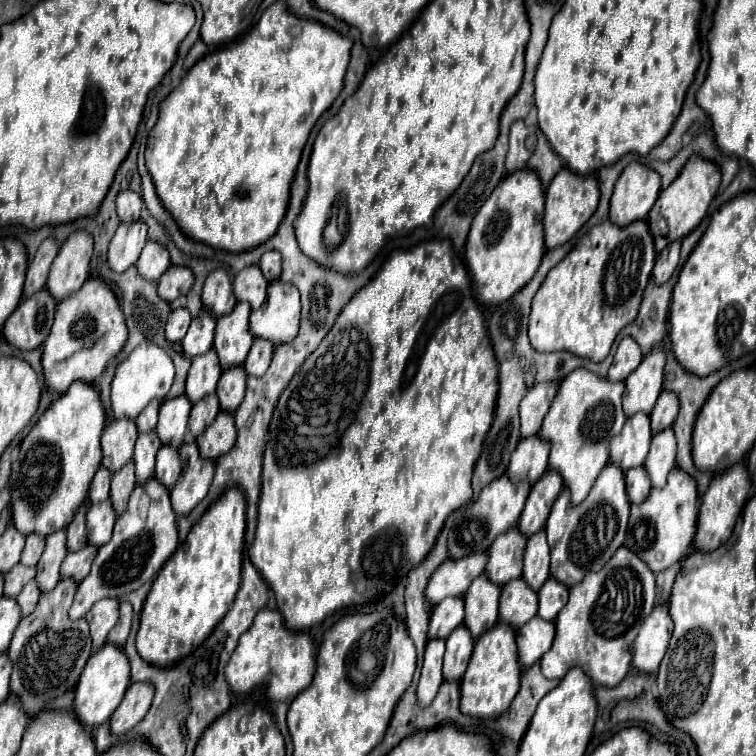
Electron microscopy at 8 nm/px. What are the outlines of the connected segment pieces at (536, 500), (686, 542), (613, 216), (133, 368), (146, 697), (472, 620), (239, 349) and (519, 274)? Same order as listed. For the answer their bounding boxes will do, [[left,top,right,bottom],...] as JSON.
[[518,471,562,537],[626,467,698,573],[610,161,660,227],[110,343,174,419],[110,683,154,735],[464,575,500,639],[214,303,254,369],[466,169,544,305]]

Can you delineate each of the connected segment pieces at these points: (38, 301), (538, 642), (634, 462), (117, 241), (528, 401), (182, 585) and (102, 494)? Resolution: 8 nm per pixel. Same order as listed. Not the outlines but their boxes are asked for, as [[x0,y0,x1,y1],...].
[[4,289,56,351],[516,617,556,669],[608,413,650,471],[108,221,148,273],[520,381,558,437],[136,491,246,667],[90,467,110,503]]

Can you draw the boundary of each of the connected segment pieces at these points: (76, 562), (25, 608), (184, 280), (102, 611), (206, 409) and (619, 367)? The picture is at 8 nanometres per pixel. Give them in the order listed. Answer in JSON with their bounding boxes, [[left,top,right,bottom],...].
[[60,545,96,583],[16,581,40,615],[158,265,194,301],[86,599,118,651],[190,395,220,437],[608,337,642,381]]

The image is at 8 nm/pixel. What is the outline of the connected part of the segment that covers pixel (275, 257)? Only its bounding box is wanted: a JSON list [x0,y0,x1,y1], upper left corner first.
[260,251,282,281]

